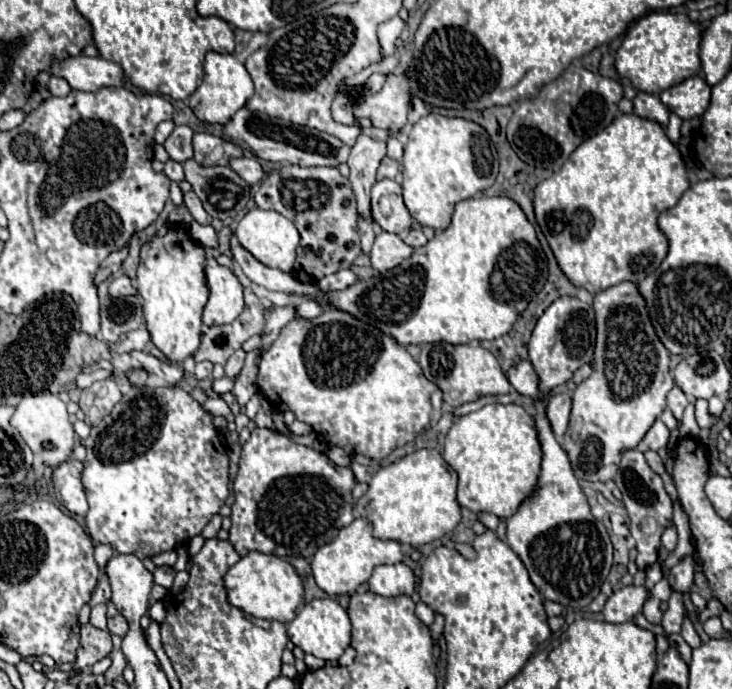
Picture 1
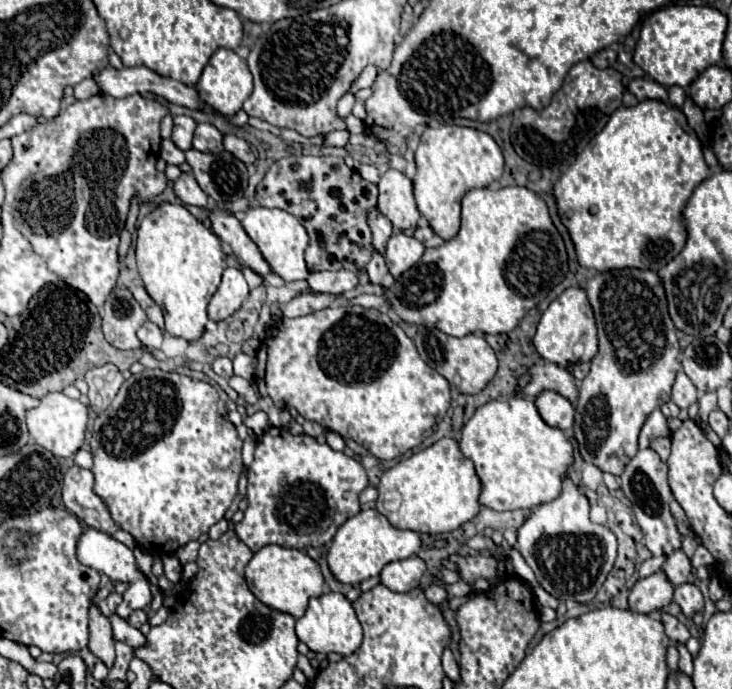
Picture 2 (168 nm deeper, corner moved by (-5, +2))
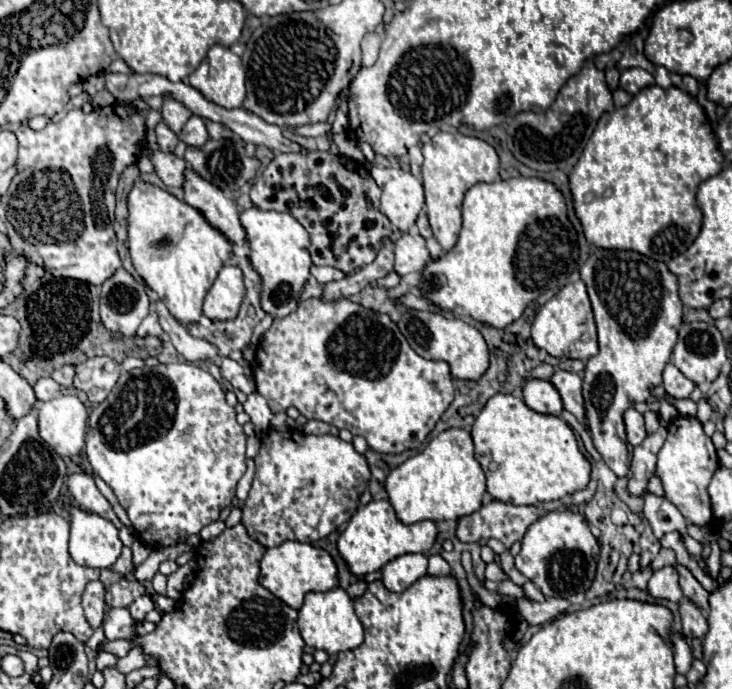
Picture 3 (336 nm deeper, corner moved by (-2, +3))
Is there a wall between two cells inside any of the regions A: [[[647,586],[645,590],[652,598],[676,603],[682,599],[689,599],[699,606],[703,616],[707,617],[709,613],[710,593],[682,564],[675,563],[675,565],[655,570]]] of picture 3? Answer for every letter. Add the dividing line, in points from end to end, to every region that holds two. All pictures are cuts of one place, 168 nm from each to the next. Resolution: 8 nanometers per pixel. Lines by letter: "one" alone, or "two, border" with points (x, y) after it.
A: two, border (674, 565), (673, 568), (678, 577), (678, 584), (685, 598)

